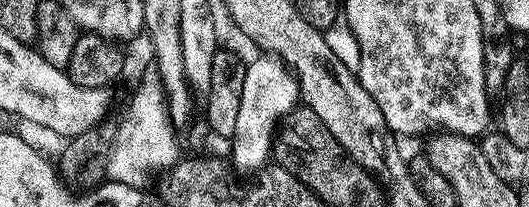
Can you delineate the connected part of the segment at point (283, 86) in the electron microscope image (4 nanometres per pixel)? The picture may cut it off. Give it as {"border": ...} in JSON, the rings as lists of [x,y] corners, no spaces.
{"border":[[[259,54],[248,63],[245,86],[241,90],[241,110],[237,112],[237,130],[230,141],[230,159],[235,162],[262,164],[272,155],[273,137],[279,121],[299,103],[299,81],[278,55]]]}

